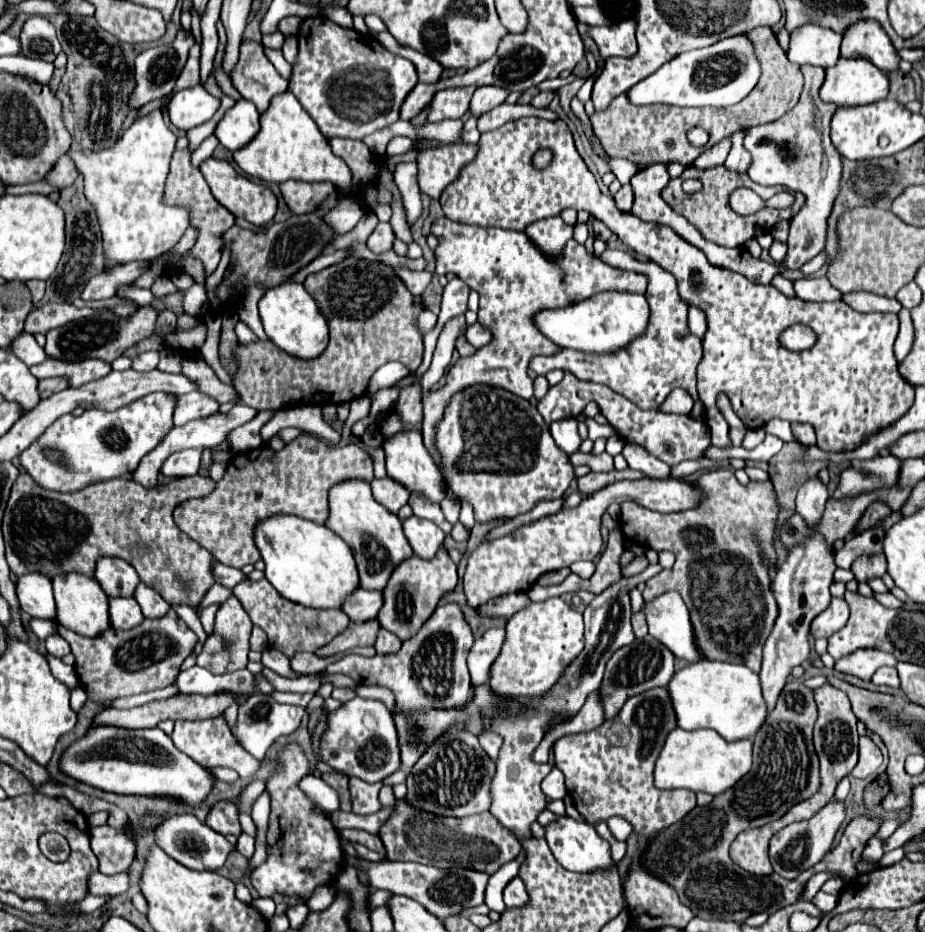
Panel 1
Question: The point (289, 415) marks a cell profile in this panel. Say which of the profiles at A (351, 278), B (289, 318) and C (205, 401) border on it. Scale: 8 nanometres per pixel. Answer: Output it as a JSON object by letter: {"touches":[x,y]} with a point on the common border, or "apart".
{"A":{"touches":[299,404]},"B":"apart","C":"apart"}

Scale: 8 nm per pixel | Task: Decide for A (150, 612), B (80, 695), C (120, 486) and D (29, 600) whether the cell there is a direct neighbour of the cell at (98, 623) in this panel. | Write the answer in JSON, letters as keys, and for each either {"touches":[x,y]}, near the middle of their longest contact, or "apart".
{"A":"apart","B":"apart","C":{"touches":[74,572]},"D":{"touches":[54,598]}}

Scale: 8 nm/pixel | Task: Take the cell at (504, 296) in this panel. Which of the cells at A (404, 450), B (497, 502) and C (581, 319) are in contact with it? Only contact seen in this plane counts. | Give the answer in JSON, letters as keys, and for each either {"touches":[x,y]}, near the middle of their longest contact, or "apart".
{"A":{"touches":[428,450]},"B":{"touches":[447,408]},"C":{"touches":[583,300]}}

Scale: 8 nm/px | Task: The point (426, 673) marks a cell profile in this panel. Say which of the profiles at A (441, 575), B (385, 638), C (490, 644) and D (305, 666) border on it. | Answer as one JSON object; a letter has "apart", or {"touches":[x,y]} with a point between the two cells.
{"A":{"touches":[424,623]},"B":{"touches":[392,653]},"C":{"touches":[467,664]},"D":{"touches":[333,662]}}

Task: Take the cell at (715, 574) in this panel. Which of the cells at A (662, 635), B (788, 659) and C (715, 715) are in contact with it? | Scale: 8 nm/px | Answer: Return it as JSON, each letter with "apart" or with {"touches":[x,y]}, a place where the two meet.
{"A":{"touches":[689,616]},"B":{"touches":[773,624]},"C":{"touches":[733,662]}}

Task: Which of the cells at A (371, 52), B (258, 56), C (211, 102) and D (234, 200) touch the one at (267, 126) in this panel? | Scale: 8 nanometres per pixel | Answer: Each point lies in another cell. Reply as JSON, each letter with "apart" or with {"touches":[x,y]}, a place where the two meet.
{"A":{"touches":[308,114]},"B":{"touches":[271,100]},"C":"apart","D":{"touches":[255,180]}}

